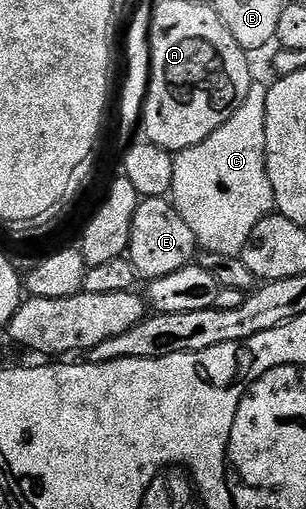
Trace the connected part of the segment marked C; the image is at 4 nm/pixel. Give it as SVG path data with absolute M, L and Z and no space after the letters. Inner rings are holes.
M255 84L227 124L207 136L203 144L180 151L174 157L171 201L206 254L240 255L251 236L251 228L274 213L273 189L265 163L266 112L265 90Z

